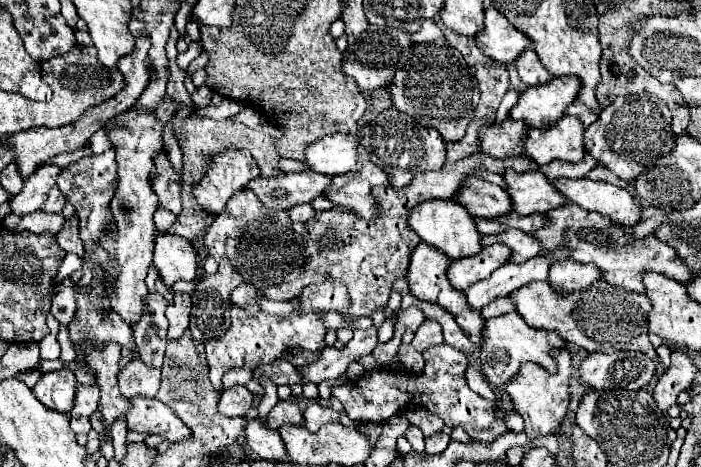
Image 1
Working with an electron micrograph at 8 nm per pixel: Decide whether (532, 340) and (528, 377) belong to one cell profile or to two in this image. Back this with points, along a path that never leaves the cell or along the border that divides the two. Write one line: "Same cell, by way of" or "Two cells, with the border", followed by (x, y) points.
Two cells, with the border (506, 385), (519, 374), (520, 369), (526, 363), (538, 364), (550, 373), (557, 372)

